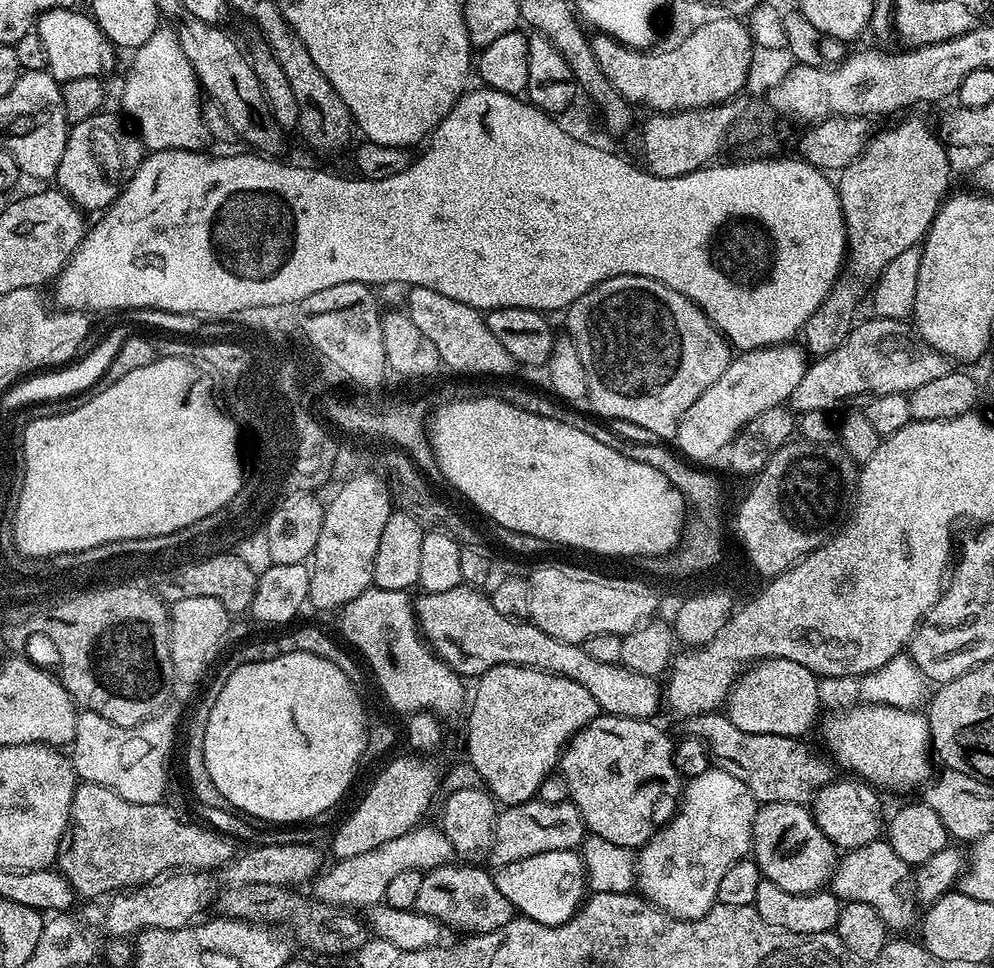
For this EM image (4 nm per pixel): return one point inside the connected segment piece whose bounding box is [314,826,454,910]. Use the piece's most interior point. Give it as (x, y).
(360, 882)

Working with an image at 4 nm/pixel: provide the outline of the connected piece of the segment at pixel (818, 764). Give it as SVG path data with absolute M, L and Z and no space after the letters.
M723 711L704 712L701 716L690 716L683 721L685 733L696 736L708 748L711 763L733 778L746 784L754 798L761 805L770 803L796 803L807 805L815 797L816 792L822 790L834 779L834 764L823 751L812 752L803 739L794 736L775 736L774 734L752 734L738 730Z

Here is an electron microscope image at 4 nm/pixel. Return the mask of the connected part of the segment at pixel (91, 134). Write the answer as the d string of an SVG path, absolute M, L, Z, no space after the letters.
M101 110L95 116L75 121L69 127L66 150L62 153L62 162L58 162L54 177L55 187L88 214L103 213L120 197L120 191L140 168L146 155L137 133L108 111Z

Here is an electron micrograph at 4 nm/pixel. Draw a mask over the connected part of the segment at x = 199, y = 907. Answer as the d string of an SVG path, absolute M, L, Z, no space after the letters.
M177 870L165 878L153 881L151 884L141 885L139 888L125 890L119 894L113 895L111 899L107 901L107 903L109 902L108 909L104 912L104 932L107 935L106 937L132 938L141 932L145 932L148 928L178 930L179 928L189 927L189 925L197 919L195 916L198 915L211 900L213 903L214 893L217 891L217 888L212 878L214 878L212 872Z

